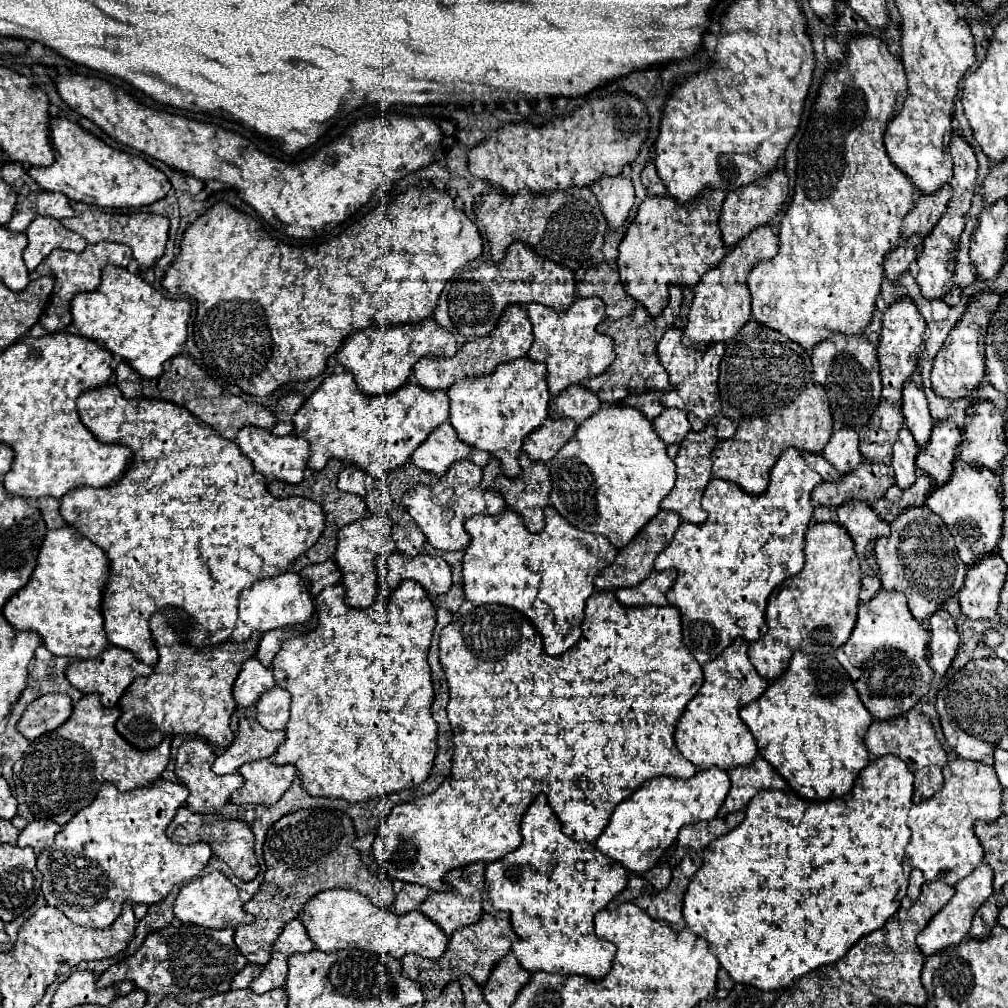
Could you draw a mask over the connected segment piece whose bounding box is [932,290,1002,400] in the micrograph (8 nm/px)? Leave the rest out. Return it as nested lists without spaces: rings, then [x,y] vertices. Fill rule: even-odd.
[[[982,290],[976,296],[968,300],[964,316],[956,322],[956,326],[950,330],[946,342],[942,344],[940,352],[934,358],[932,368],[932,388],[938,396],[944,398],[968,398],[972,396],[972,390],[976,390],[984,378],[984,336],[988,328],[988,320],[992,312],[998,308],[1002,296],[990,290]]]

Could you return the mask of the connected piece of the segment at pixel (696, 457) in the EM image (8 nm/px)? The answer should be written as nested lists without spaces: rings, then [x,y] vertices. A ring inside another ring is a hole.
[[[708,424],[704,430],[700,432],[694,432],[690,430],[684,438],[684,442],[680,444],[680,450],[674,458],[674,464],[676,464],[676,484],[674,488],[670,490],[670,494],[664,498],[662,502],[662,510],[672,510],[672,512],[678,512],[682,520],[686,522],[706,522],[708,518],[708,512],[700,506],[700,500],[702,500],[702,494],[704,494],[704,488],[706,484],[712,480],[712,460],[710,460],[710,454],[716,446],[716,426],[714,424]]]

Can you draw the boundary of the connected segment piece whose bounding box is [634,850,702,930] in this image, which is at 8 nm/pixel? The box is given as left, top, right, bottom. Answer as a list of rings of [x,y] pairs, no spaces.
[[[690,850],[684,860],[676,866],[676,870],[672,872],[672,880],[670,884],[654,894],[654,896],[642,896],[636,898],[634,904],[638,904],[646,914],[650,914],[656,920],[664,920],[668,924],[672,924],[676,930],[682,930],[684,918],[682,918],[682,898],[684,898],[684,890],[690,882],[690,878],[696,874],[696,870],[702,864],[702,856],[694,850]]]

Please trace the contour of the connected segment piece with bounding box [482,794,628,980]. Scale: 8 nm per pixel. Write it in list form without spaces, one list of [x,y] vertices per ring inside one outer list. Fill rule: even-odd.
[[[538,794],[526,810],[520,832],[522,844],[516,852],[486,866],[484,912],[510,912],[512,928],[522,940],[514,942],[512,950],[526,970],[604,978],[612,966],[616,946],[596,936],[594,916],[626,888],[626,868],[594,850],[592,844],[568,838],[546,794]]]

